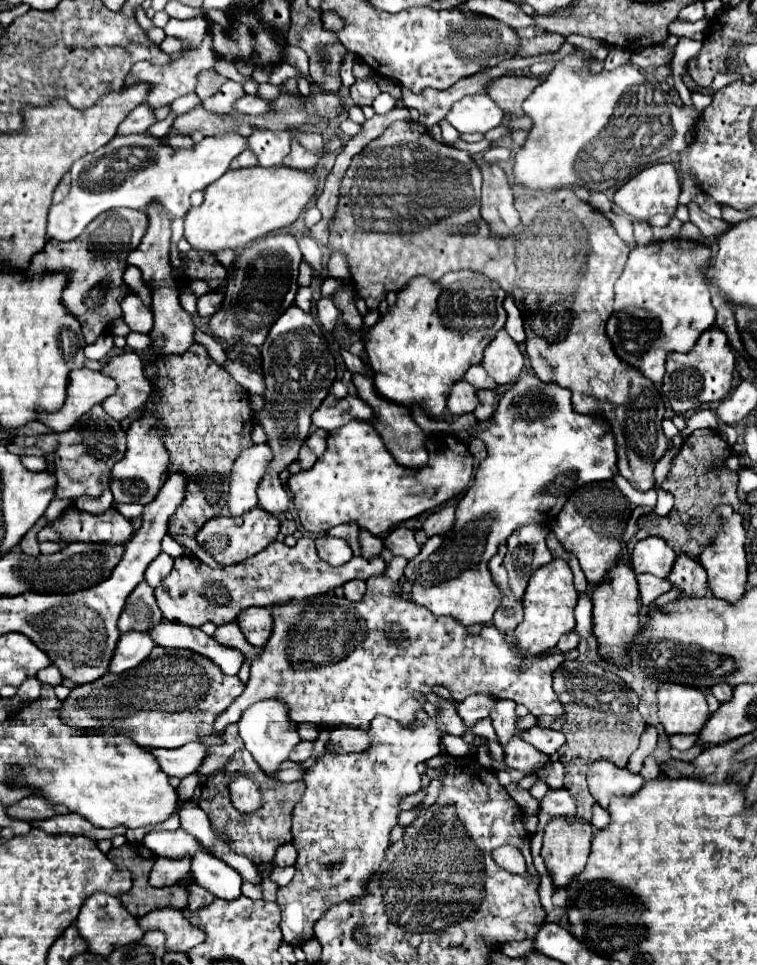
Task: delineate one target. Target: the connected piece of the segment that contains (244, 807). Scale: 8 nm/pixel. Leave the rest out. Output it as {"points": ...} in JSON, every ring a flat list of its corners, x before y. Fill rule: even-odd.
{"points":[[233,779,233,783,229,785,229,791,231,791,231,799,233,799,233,805,237,807,237,811,251,813,251,811,259,809,261,793,253,781]]}

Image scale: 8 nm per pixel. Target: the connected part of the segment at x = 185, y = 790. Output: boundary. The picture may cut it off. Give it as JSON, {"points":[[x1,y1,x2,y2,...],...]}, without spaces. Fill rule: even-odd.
{"points":[[191,775,191,777,187,777,185,781,181,781,179,787,177,787,179,799,183,799,183,801,191,799,191,797,193,797,193,791,195,791,197,785,199,785,199,777,197,777,197,775]]}

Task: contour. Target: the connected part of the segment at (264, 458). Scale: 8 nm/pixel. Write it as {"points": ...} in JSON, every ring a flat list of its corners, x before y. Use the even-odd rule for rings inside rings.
{"points":[[253,445,241,451,241,455,237,457,231,471,227,499,227,507,233,517,257,507,257,485,265,475,269,459,273,459,273,453,267,445]]}

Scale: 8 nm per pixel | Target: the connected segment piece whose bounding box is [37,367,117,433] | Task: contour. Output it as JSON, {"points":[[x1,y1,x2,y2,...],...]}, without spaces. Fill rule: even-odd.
{"points":[[87,367,71,371,65,405,55,415,37,415,37,421,47,425,51,431,67,431,93,405,113,395,113,391,117,391,117,383,113,383,113,379,101,371,91,371]]}

